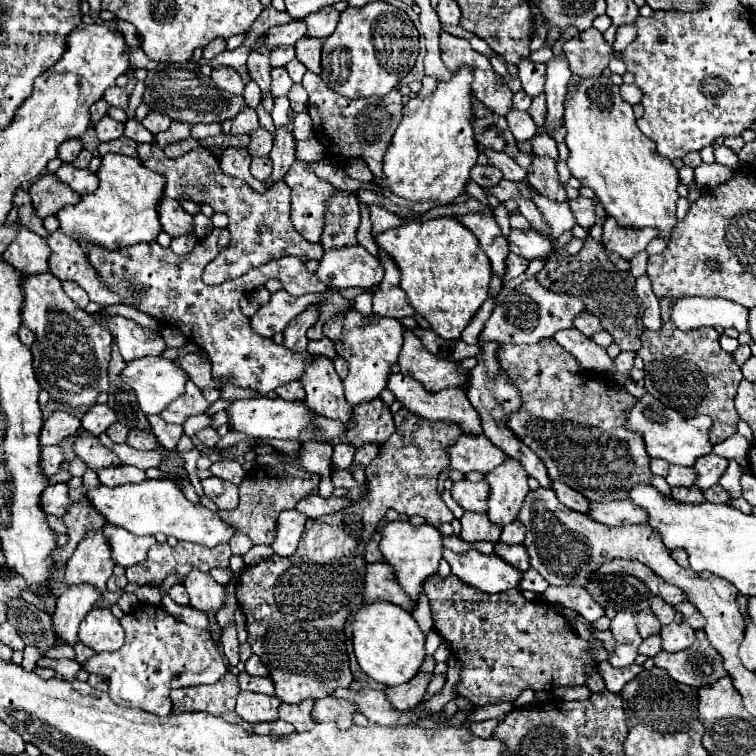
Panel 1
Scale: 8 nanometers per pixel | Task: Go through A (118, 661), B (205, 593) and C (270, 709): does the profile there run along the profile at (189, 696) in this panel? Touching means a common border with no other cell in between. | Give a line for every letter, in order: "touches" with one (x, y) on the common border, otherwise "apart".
A: touches (191, 686)
B: apart
C: touches (238, 714)

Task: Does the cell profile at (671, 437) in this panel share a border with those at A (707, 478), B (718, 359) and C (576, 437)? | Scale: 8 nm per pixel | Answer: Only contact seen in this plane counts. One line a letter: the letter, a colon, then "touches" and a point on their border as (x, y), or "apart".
A: touches (700, 457)
B: touches (685, 414)
C: touches (636, 432)

